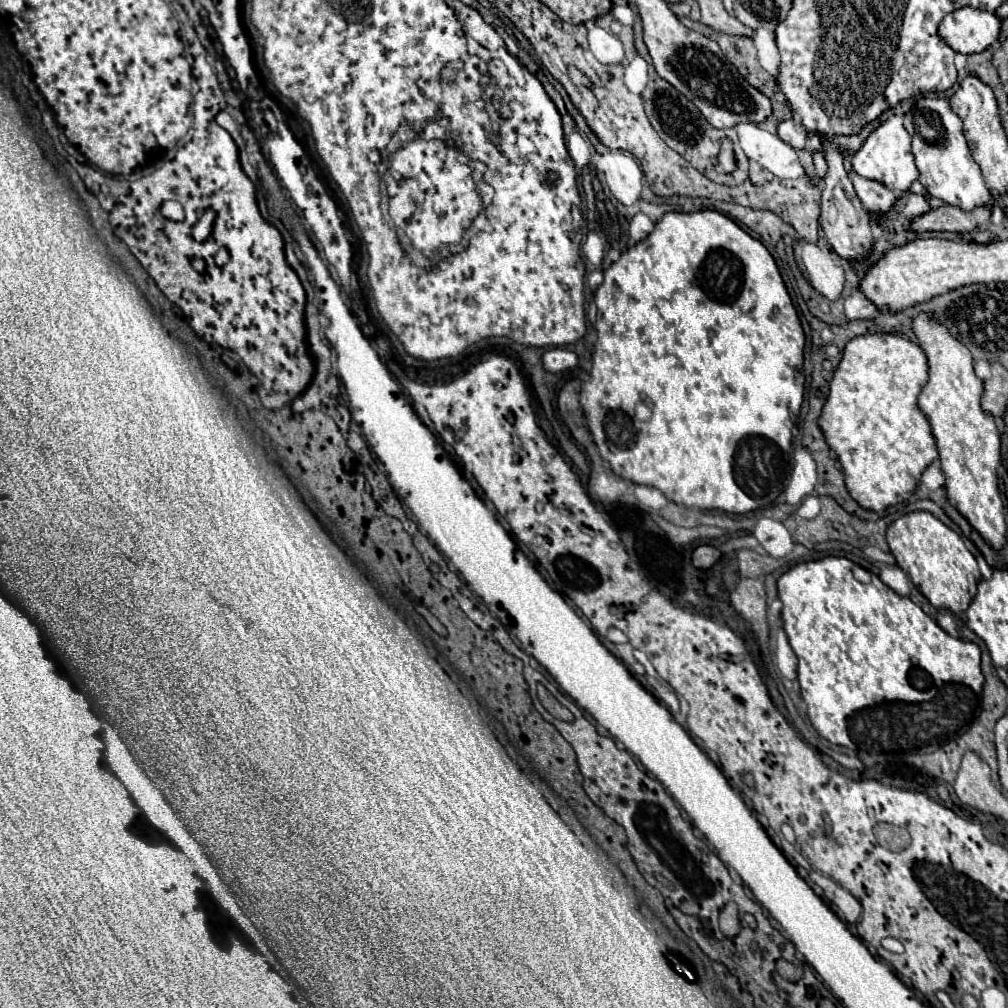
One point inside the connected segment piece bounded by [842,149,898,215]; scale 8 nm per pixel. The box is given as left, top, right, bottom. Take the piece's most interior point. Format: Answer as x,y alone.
876,198

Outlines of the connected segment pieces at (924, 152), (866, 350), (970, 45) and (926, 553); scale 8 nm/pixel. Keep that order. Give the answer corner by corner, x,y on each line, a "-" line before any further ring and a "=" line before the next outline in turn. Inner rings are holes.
920,97
914,107
904,115
904,127
912,139
912,153
920,171
920,183
932,197
942,199
948,205
972,211
974,207
990,205
990,191
982,179
980,167
970,155
966,139
962,135
962,121
950,109
946,99
=
870,333
846,343
818,423
842,463
846,487
858,505
882,511
908,499
922,471
938,459
928,417
918,407
918,393
926,381
924,349
900,333
=
962,7
954,13
948,13
940,23
942,39
956,53
982,53
992,43
998,41
1002,19
994,13
980,11
974,7
=
914,511
902,515
886,529
886,543
898,567
910,575
912,583
936,609
946,609
950,613
962,613
968,609
976,593
980,569
958,533
928,511

